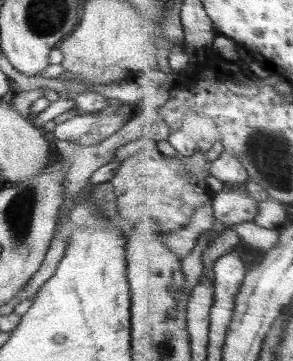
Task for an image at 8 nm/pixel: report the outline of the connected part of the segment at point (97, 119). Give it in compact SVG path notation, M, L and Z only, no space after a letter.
M114 105L100 113L80 114L58 124L54 128L54 136L79 145L96 144L116 133L117 127L124 124L133 113L131 108Z

